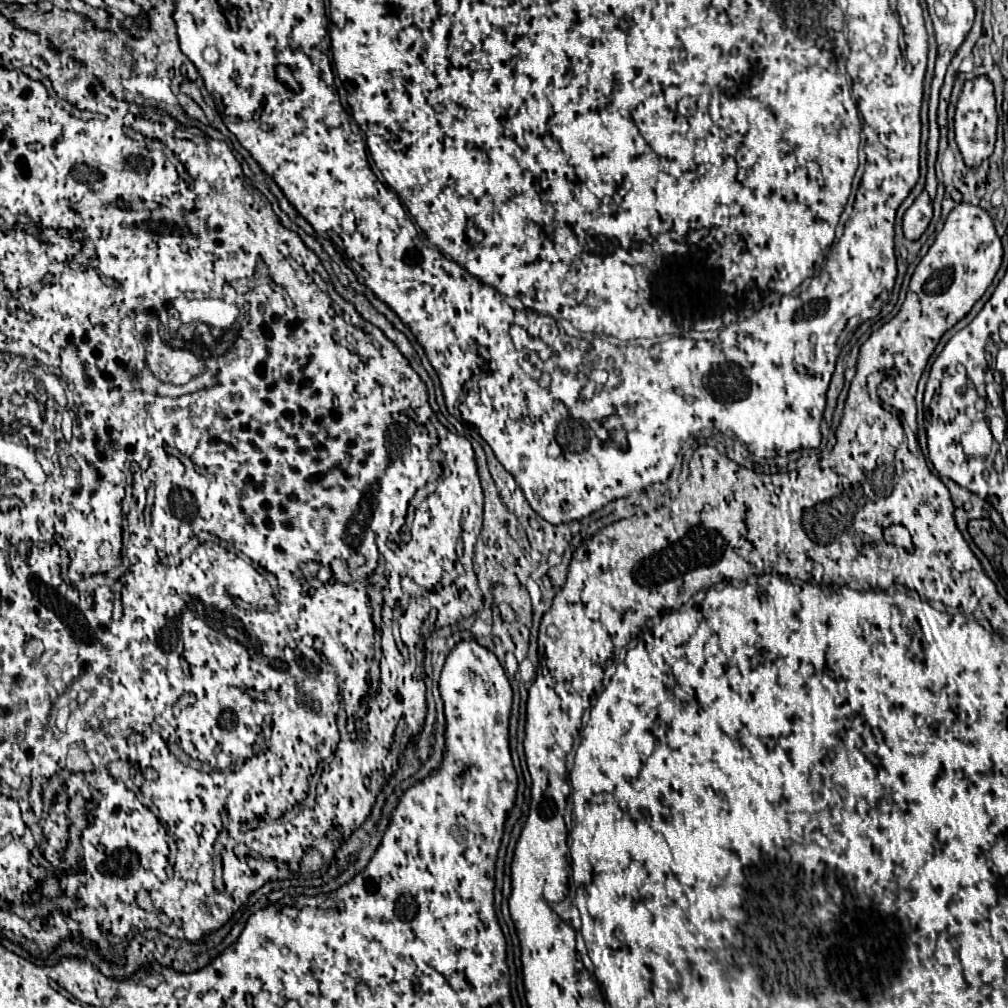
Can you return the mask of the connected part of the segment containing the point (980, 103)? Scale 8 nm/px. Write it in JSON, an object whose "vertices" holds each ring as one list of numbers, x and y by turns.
{"vertices":[[980,76,974,80,968,80,964,84,962,96,956,106,956,144,964,156,966,166,978,166,984,158,988,158,994,152,996,142,996,132,998,125,998,116,994,108,994,88,988,78]]}

